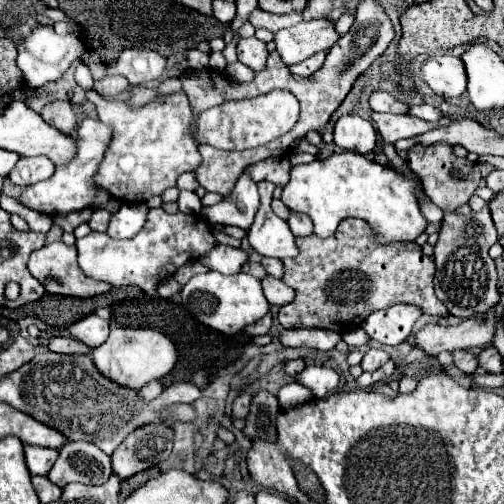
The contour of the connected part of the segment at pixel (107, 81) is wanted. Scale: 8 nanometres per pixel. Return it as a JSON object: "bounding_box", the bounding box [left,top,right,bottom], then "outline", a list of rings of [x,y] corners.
{"bounding_box":[92,76,128,96],"outline":[[[104,76],[102,80],[96,80],[92,86],[92,90],[96,90],[100,96],[118,96],[126,88],[128,80],[124,76]]]}

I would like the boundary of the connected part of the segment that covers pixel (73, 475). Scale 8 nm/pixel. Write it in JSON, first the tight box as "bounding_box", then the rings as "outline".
{"bounding_box":[48,442,112,488],"outline":[[[68,442],[48,472],[50,482],[64,488],[70,482],[104,484],[112,474],[110,456],[90,442]]]}

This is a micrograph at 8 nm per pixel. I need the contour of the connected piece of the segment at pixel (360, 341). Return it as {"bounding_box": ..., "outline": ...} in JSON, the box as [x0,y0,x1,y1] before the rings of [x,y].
{"bounding_box":[342,327,368,347],"outline":[[[358,327],[350,332],[342,335],[342,339],[351,347],[360,347],[368,343],[368,335],[361,327]]]}

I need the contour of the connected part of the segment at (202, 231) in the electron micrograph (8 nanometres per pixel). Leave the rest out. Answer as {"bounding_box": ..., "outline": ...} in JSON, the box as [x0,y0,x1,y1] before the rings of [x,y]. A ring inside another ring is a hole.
{"bounding_box":[76,208,218,294],"outline":[[[152,208],[148,212],[144,228],[130,240],[114,240],[108,234],[100,234],[100,232],[92,232],[92,234],[76,240],[78,262],[80,262],[80,268],[84,270],[86,276],[90,276],[94,280],[110,282],[112,286],[138,286],[146,294],[156,294],[158,282],[162,282],[164,278],[172,276],[182,264],[186,264],[190,260],[196,260],[196,258],[202,258],[216,244],[218,242],[212,236],[212,232],[208,228],[208,220],[204,216],[200,216],[200,214],[184,214],[184,212],[166,214],[162,208]]]}

